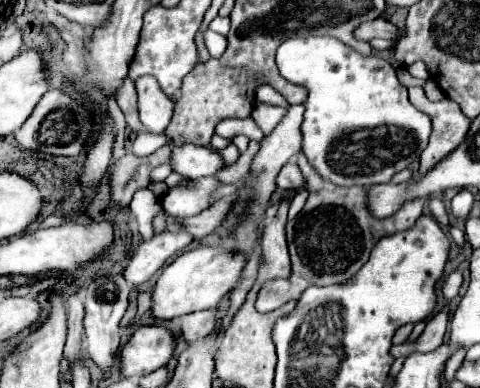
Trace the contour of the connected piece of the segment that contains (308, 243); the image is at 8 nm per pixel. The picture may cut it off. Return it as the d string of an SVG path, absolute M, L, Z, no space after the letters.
M302 154L298 158L298 166L306 180L304 188L308 192L308 200L298 218L286 224L286 242L292 260L292 274L290 278L276 278L264 284L264 288L260 290L260 300L266 300L268 304L260 304L260 308L256 308L258 312L270 312L280 308L288 300L298 300L308 286L330 286L352 278L358 268L368 262L370 250L380 238L410 230L422 216L424 200L414 200L402 206L392 218L376 220L366 214L362 186L344 188L324 180L316 174L316 170L308 164L306 156Z

